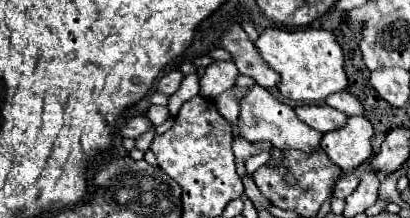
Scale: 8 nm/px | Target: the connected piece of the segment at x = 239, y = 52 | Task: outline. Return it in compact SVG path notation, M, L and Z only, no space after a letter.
M233 24L227 34L221 40L221 48L233 54L235 66L241 74L247 74L257 80L263 88L275 88L277 86L277 74L273 68L267 66L267 62L261 58L259 50L253 46L253 42L247 38L245 30L239 24Z

